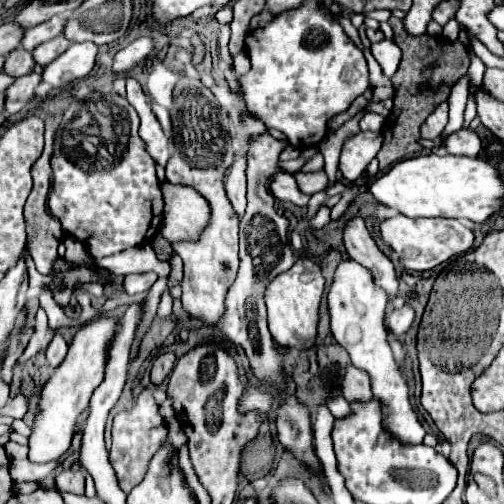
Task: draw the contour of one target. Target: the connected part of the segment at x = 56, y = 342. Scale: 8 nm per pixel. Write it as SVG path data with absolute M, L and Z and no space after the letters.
M55 333L55 337L51 339L51 343L47 347L47 353L45 353L49 365L51 367L57 367L63 361L65 353L67 353L67 343L65 343L65 339L59 333Z

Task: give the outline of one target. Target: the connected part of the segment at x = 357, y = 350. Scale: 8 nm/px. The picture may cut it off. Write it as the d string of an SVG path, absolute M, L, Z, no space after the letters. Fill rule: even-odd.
M345 259L339 263L333 283L327 291L327 309L331 317L333 337L341 347L347 349L351 363L359 369L365 369L371 377L373 397L385 405L385 429L399 437L403 443L421 443L425 429L419 423L415 411L409 405L409 391L399 373L399 367L393 359L391 347L387 343L387 331L383 329L383 313L387 307L387 293L375 283L367 267L355 267L357 261Z

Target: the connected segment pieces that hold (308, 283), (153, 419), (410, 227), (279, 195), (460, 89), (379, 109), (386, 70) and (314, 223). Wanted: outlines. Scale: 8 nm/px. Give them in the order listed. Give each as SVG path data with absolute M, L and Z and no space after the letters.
M298 230L290 233L290 240L292 247L297 251L295 263L289 271L283 271L269 281L269 285L263 293L263 299L267 305L267 321L269 321L269 331L271 331L273 339L279 345L305 349L305 347L311 347L313 339L315 339L317 307L323 297L325 279L321 275L319 265L303 253L303 243Z
M145 387L137 395L135 405L129 411L119 411L115 415L111 435L113 435L113 445L109 451L111 465L117 473L119 487L128 494L133 487L143 480L147 469L149 469L149 461L163 447L163 443L167 439L167 425L159 413L159 405L157 405L153 391L149 387Z
M395 215L381 221L379 231L385 245L389 245L399 255L399 261L409 271L429 271L447 259L467 253L473 245L473 231L461 225L457 219L409 219Z
M275 173L271 179L271 195L279 201L291 201L293 205L299 205L299 207L305 207L307 201L311 199L311 195L305 195L297 189L297 183L293 179L293 175L289 173Z
M465 75L451 89L451 95L449 95L449 101L447 101L449 103L449 123L443 131L443 137L453 133L453 131L459 131L463 127L463 111L465 111L467 95L469 95L469 83L467 83L467 75Z
M387 99L385 101L377 102L377 103L369 103L365 107L367 112L375 112L384 116L388 116L391 114L393 110L393 100Z
M385 39L381 43L371 43L371 53L377 59L377 63L381 65L383 75L387 79L391 79L395 75L395 71L397 71L399 61L401 61L401 49L393 41Z
M322 205L317 214L309 220L309 228L311 230L320 230L331 221L330 209Z

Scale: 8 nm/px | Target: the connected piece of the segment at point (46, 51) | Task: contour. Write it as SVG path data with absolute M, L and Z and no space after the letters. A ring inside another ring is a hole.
M59 35L59 37L55 37L55 39L51 39L51 41L43 43L43 45L37 45L31 55L33 55L33 59L35 59L37 65L45 67L45 65L49 65L55 57L59 57L61 53L65 53L69 45L71 45L71 43L69 43L63 35Z

